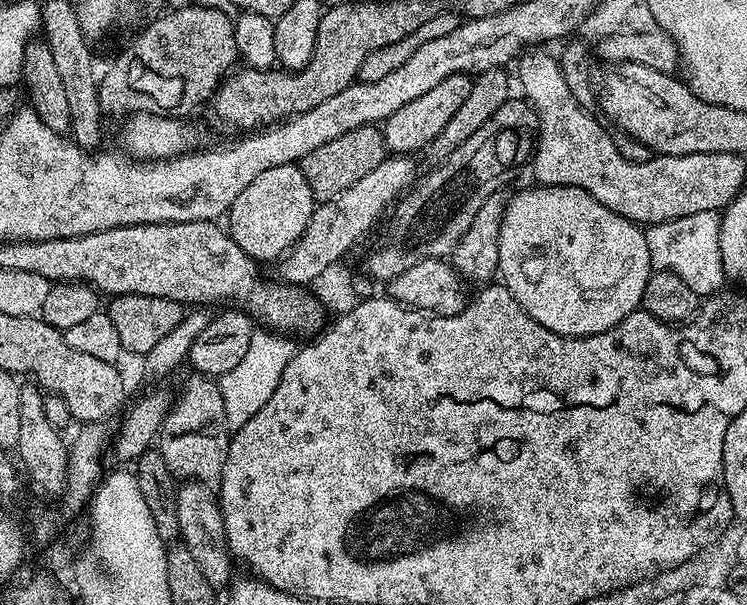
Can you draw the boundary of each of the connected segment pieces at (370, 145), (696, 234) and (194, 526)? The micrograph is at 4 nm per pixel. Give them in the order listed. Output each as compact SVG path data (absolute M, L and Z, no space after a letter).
M364 124L361 128L350 130L330 142L326 146L318 146L318 150L310 150L299 161L302 174L306 174L306 182L310 182L310 190L317 201L333 200L342 190L350 190L358 178L370 174L374 166L378 166L384 157L389 155L387 146L384 145L384 133L377 125Z
M719 211L703 212L647 225L644 237L653 269L678 274L678 278L682 278L682 282L686 282L686 286L690 286L690 290L694 290L694 294L701 298L717 295L726 284L720 249L720 218Z
M190 480L181 485L181 488L179 485L175 489L179 539L186 546L186 550L190 550L195 564L202 569L206 582L210 582L210 586L214 589L223 589L233 577L234 562L230 557L227 541L224 539L224 519L220 514L219 499L207 485L201 484L199 480Z

